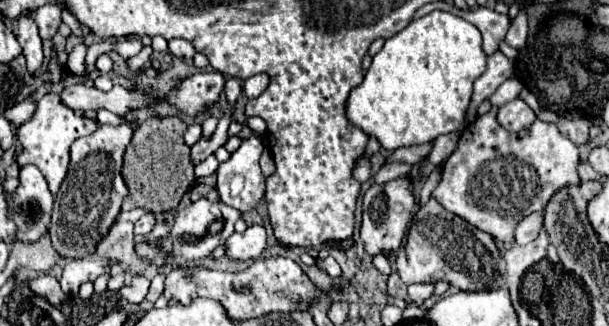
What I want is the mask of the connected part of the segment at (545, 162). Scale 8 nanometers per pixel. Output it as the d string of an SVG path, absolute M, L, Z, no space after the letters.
M490 108L486 114L478 116L466 132L460 134L458 148L450 154L450 158L442 166L442 180L438 182L432 196L452 214L464 218L472 226L476 226L482 232L492 234L496 240L502 240L506 244L514 242L514 228L520 218L526 218L532 212L542 212L550 198L562 190L564 186L580 186L582 180L578 176L578 164L580 164L580 152L578 146L562 136L556 128L556 124L542 126L542 128L528 128L526 134L514 134L504 130L496 120L496 108Z

